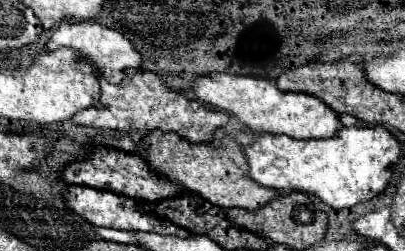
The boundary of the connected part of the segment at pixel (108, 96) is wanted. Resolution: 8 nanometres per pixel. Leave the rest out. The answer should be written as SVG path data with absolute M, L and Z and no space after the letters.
M134 69L134 75L126 75L122 83L110 85L108 81L100 81L102 87L102 107L90 107L86 111L76 113L70 121L76 125L86 125L86 127L98 127L98 129L114 129L114 131L130 131L130 129L140 129L140 131L152 131L152 129L162 129L162 133L178 133L180 137L196 143L196 141L210 141L212 133L218 127L224 127L228 123L228 115L222 111L216 111L212 107L204 107L198 101L188 99L186 95L168 89L158 75L150 71L138 71Z

